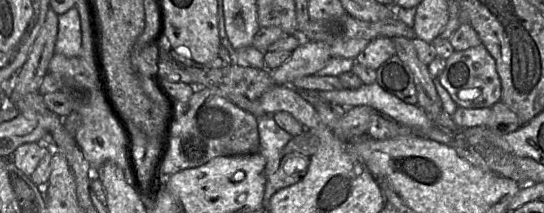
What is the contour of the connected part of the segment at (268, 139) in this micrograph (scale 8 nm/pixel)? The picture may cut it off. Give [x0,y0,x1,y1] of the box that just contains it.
[257,116,292,178]

